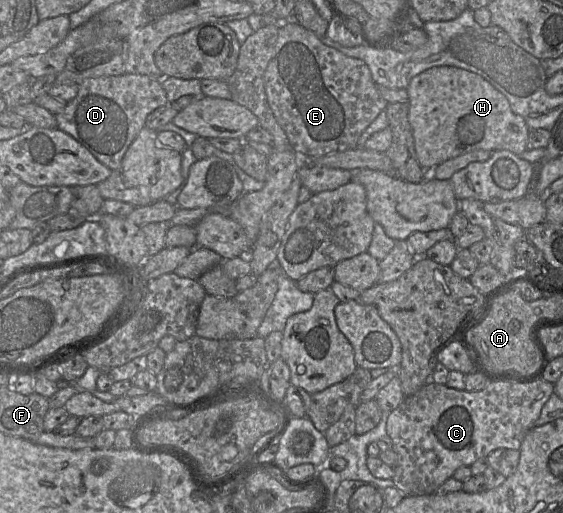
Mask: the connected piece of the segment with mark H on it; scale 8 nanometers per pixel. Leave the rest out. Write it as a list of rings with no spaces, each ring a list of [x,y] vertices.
[[[454,66],[433,67],[413,77],[406,89],[416,158],[428,173],[444,161],[474,150],[508,150],[517,156],[526,150],[529,128],[525,119],[514,113],[507,98],[479,74]]]

